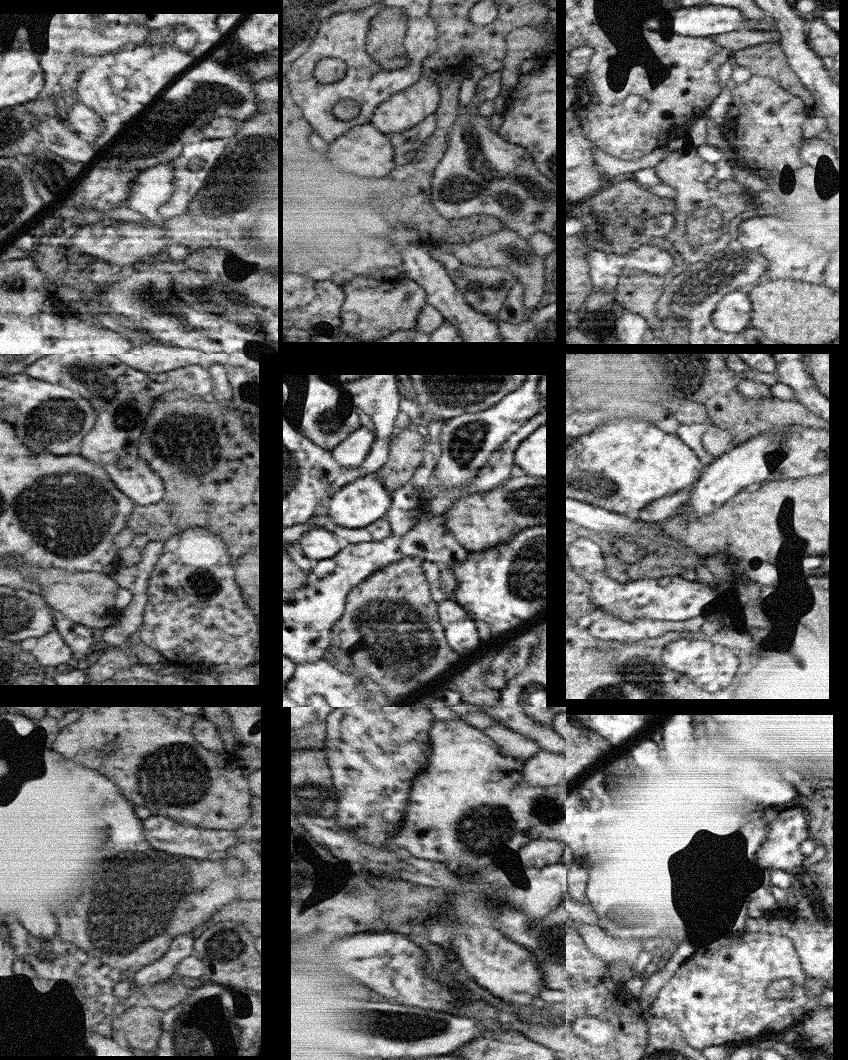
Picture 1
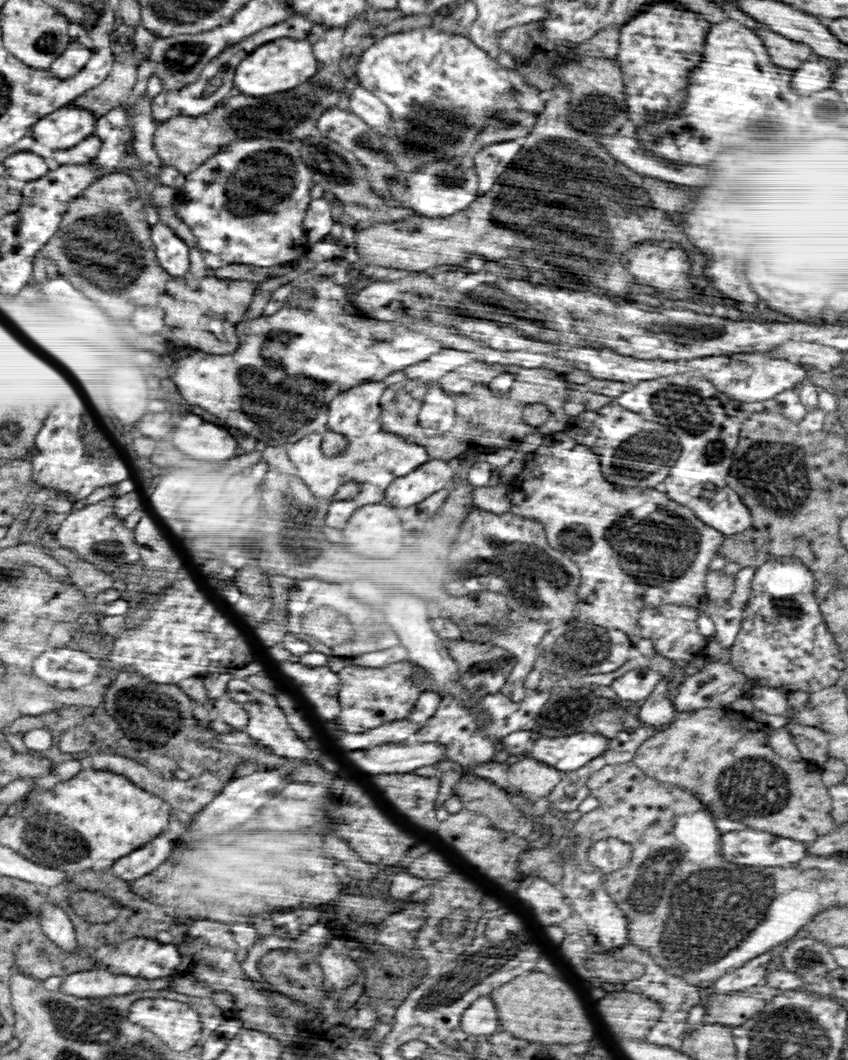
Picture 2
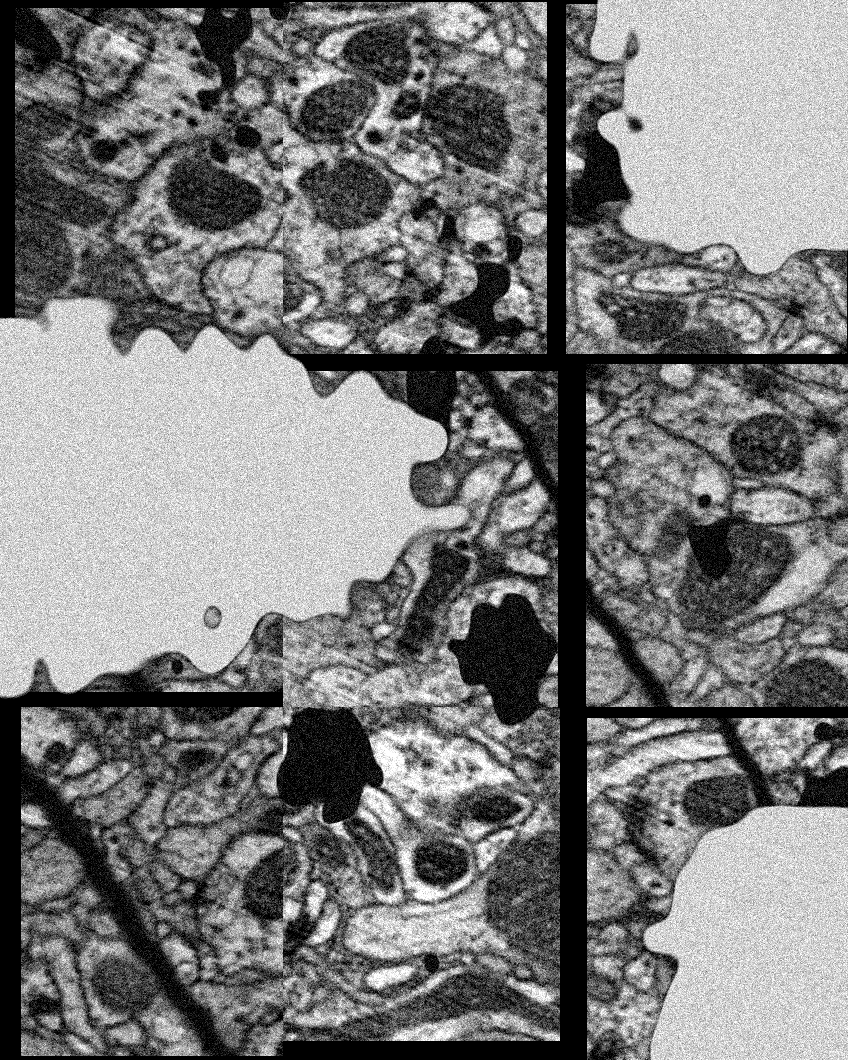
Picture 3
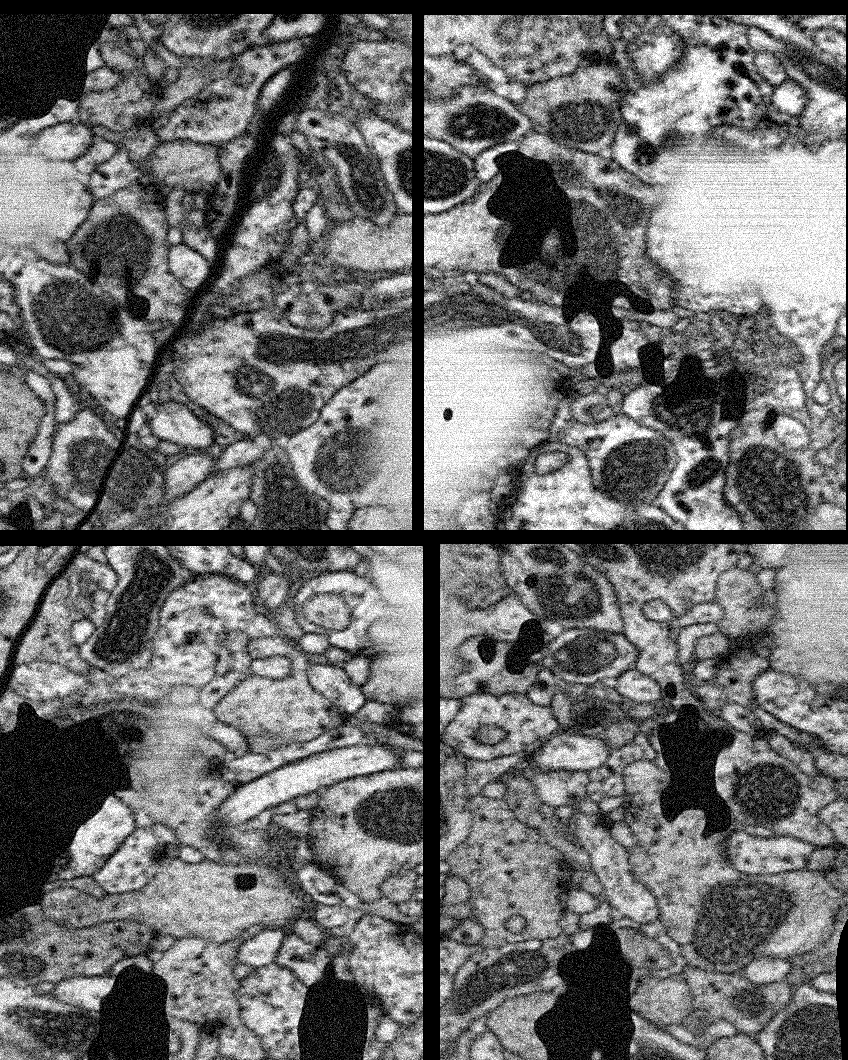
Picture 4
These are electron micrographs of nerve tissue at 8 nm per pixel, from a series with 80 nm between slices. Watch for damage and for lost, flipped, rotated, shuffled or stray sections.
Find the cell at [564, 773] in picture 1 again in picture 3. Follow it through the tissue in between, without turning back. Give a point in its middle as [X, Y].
[251, 91]

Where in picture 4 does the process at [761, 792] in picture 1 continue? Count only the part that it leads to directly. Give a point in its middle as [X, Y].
[174, 423]

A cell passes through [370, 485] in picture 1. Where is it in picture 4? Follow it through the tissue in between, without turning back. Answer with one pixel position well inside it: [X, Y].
[64, 142]

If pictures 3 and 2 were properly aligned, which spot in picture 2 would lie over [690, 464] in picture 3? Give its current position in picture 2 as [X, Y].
[673, 807]

